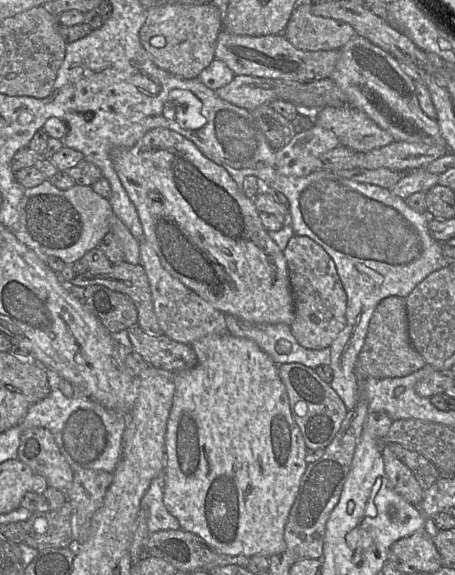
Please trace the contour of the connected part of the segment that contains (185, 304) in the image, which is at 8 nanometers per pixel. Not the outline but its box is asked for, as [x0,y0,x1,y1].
[139,239,229,345]

